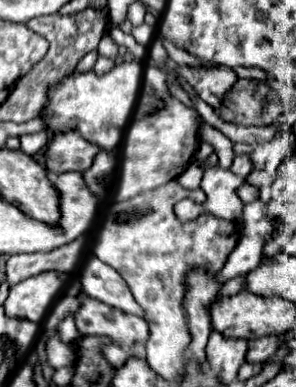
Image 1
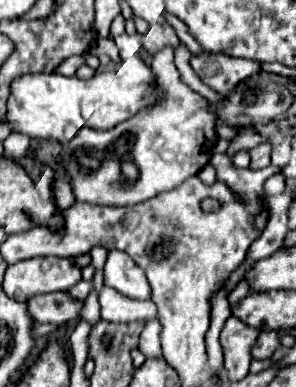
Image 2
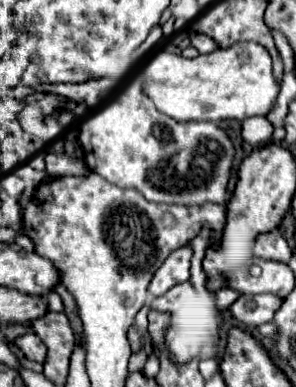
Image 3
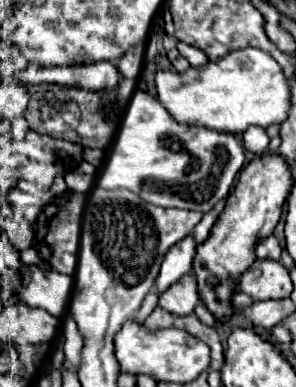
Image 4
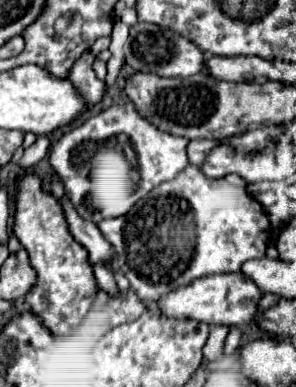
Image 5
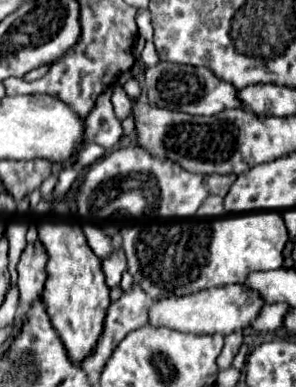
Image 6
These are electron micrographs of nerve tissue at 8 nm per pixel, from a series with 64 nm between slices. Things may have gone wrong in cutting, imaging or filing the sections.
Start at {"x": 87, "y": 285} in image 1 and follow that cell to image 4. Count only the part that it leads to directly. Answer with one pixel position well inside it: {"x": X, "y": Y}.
{"x": 177, "y": 262}

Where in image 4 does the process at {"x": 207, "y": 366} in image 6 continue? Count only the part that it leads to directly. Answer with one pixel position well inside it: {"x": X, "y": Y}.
{"x": 172, "y": 357}

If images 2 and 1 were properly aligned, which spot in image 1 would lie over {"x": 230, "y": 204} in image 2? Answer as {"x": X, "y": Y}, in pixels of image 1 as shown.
{"x": 207, "y": 209}

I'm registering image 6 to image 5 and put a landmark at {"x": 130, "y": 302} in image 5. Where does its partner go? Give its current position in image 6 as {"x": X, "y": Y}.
{"x": 141, "y": 308}

